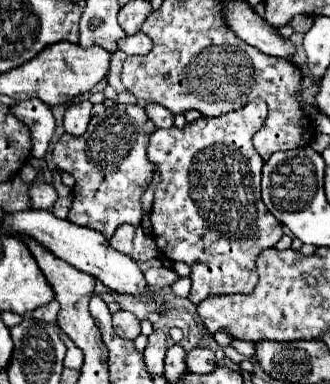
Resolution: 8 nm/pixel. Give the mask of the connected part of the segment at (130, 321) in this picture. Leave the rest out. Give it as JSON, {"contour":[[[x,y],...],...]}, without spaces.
{"contour":[[[118,311],[112,317],[112,323],[114,323],[114,331],[118,337],[136,339],[140,335],[140,321],[130,311]]]}

